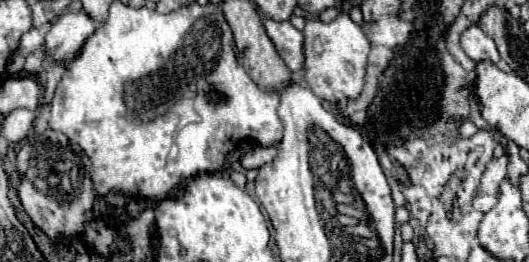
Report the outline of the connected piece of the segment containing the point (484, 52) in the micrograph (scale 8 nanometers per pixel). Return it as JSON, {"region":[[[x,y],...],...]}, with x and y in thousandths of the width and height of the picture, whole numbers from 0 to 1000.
{"region":[[[888,95],[881,111],[881,126],[873,134],[873,187],[900,240],[930,233],[934,248],[941,248],[941,233],[945,233],[945,210],[941,210],[934,156],[904,95]]]}

